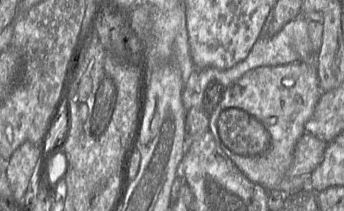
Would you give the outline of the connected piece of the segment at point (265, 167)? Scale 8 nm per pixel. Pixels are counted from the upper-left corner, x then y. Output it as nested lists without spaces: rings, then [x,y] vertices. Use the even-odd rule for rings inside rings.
[[[314,62],[258,67],[246,72],[229,86],[218,106],[208,116],[208,130],[226,157],[249,181],[265,189],[277,189],[284,193],[311,189],[309,177],[288,178],[287,171],[293,161],[295,145],[305,133],[305,124],[311,118],[322,93]]]

